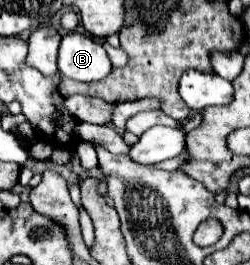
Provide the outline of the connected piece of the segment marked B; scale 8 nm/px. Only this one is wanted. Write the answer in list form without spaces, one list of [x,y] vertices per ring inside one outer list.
[[[69,32],[59,48],[59,72],[77,82],[95,82],[111,72],[111,62],[97,40]]]

